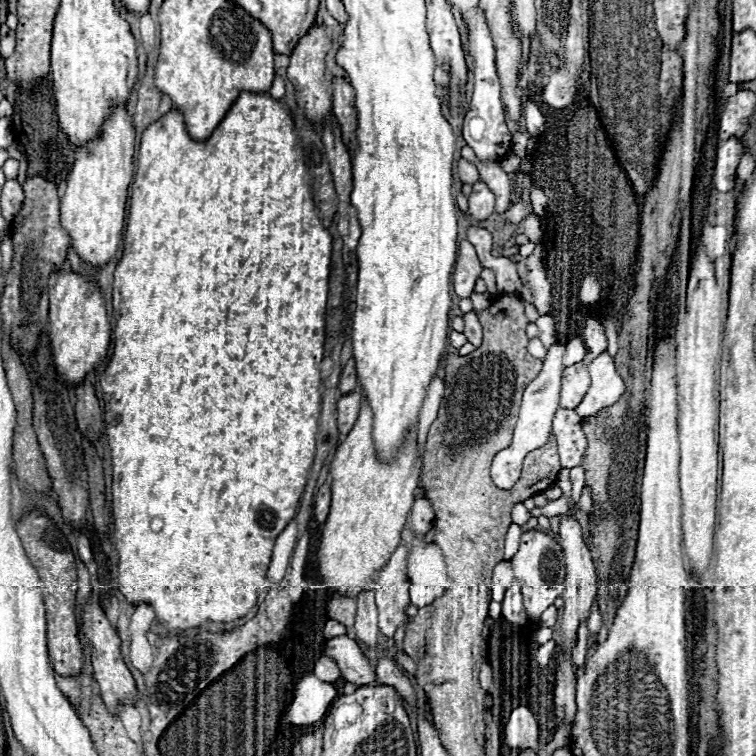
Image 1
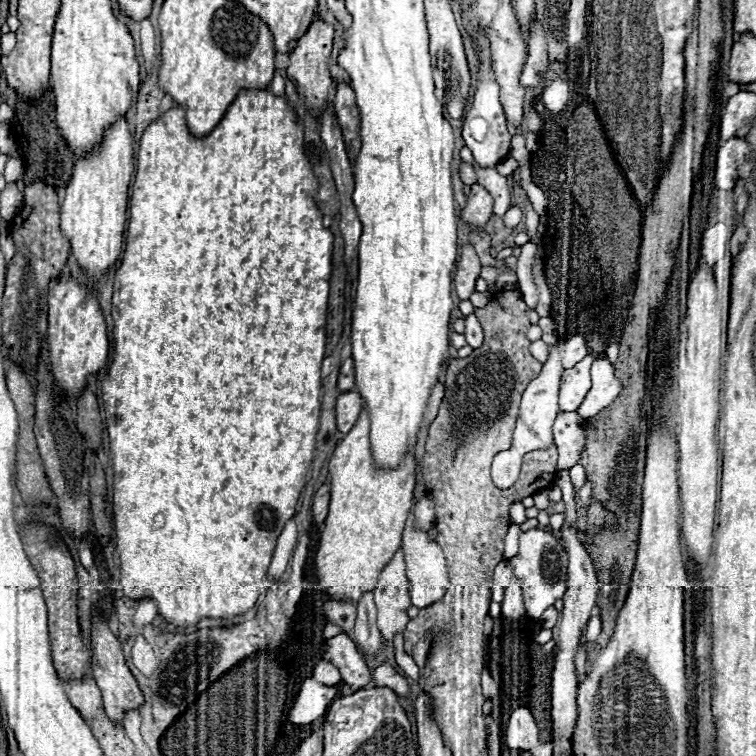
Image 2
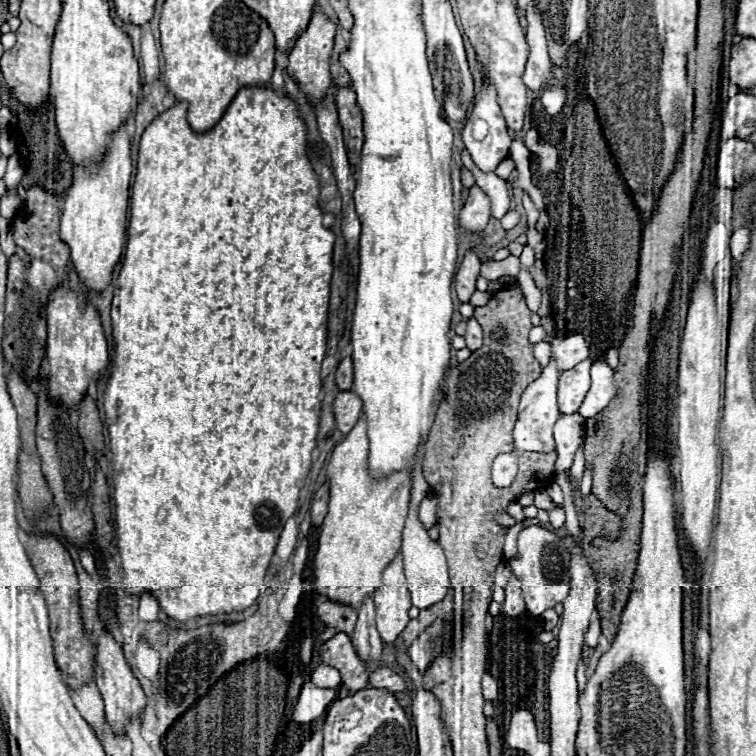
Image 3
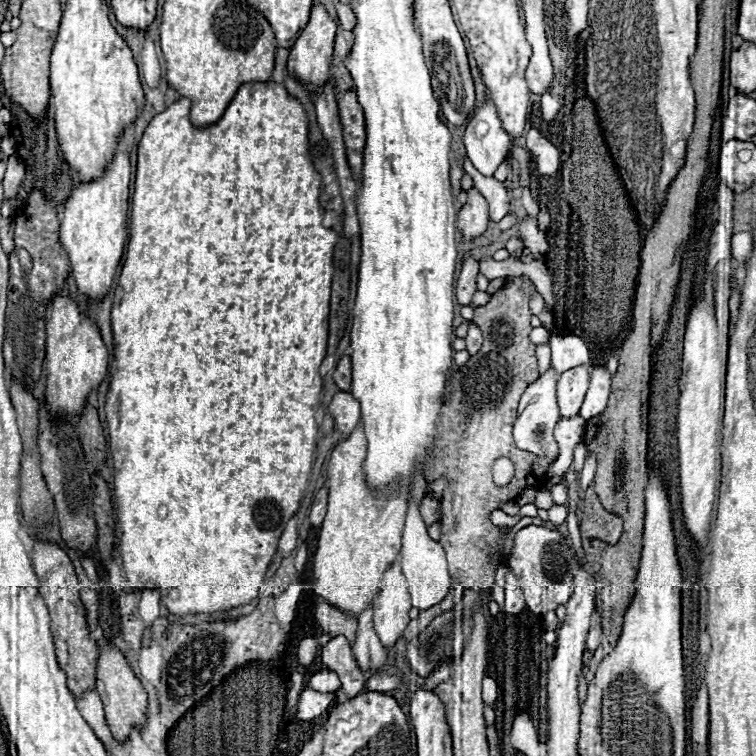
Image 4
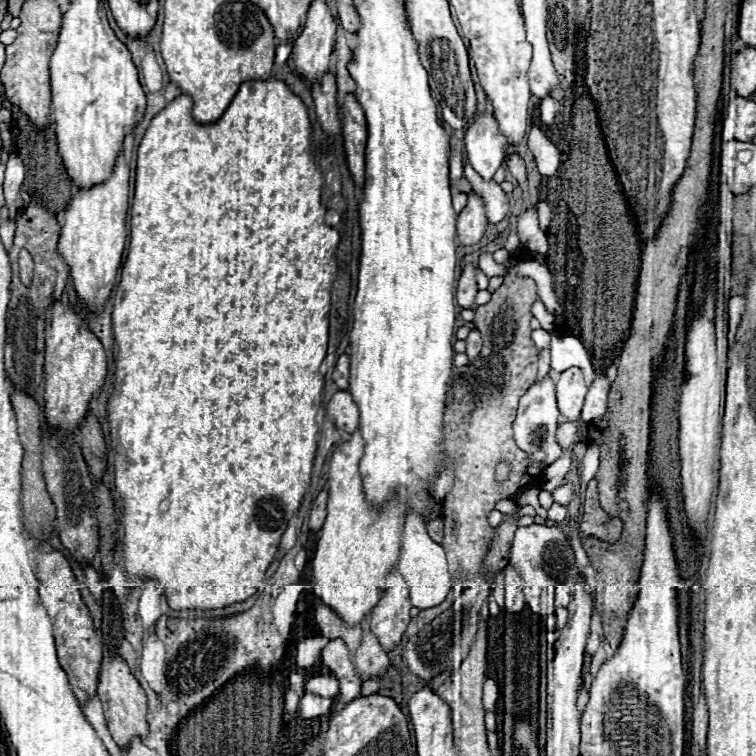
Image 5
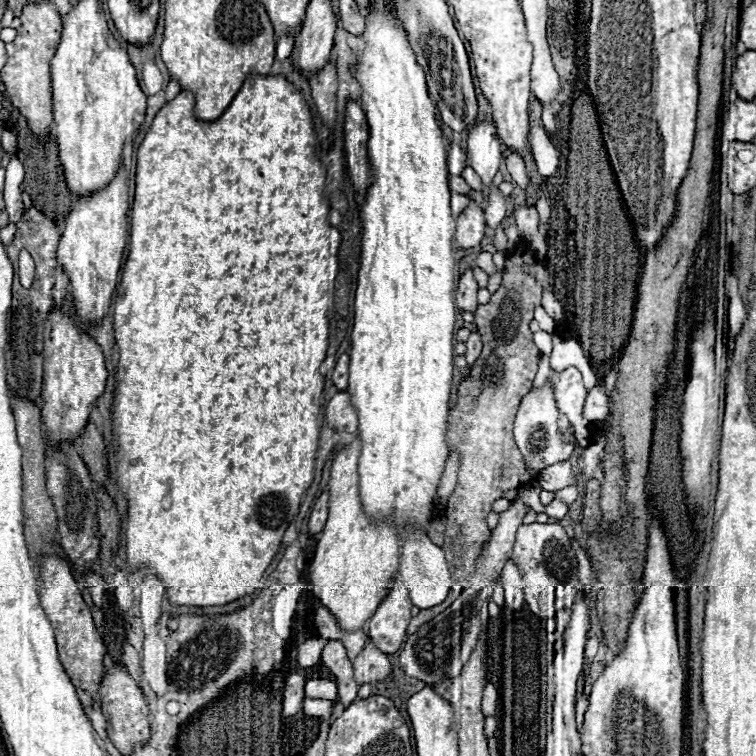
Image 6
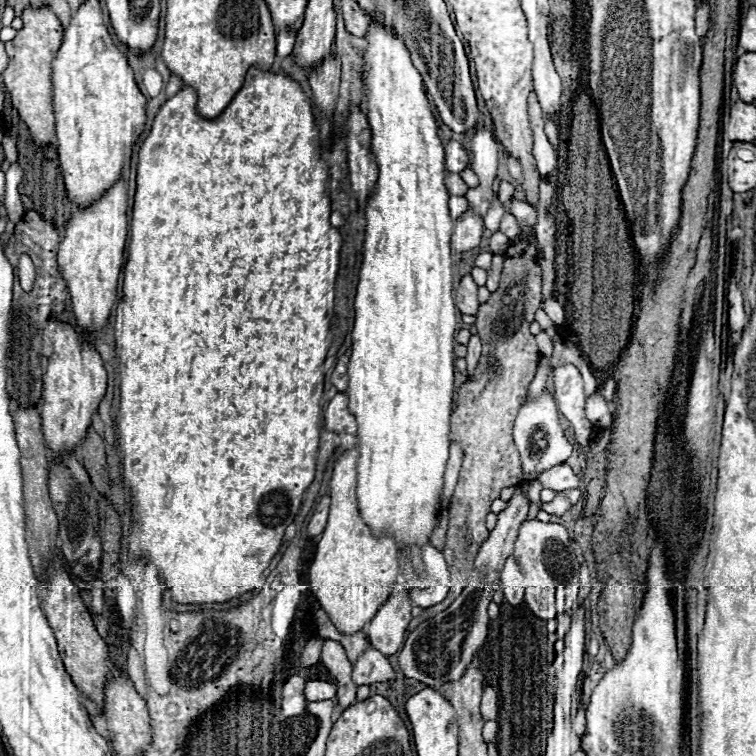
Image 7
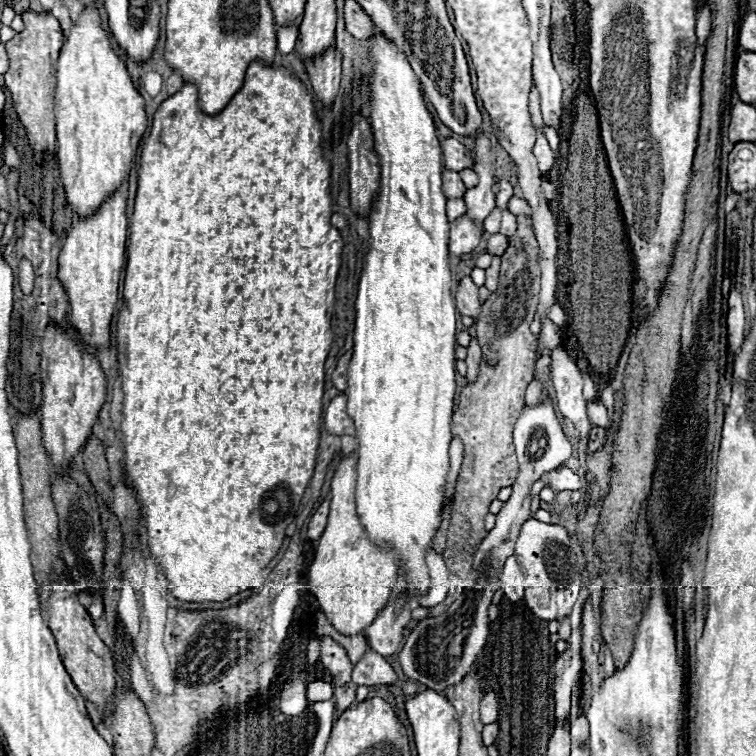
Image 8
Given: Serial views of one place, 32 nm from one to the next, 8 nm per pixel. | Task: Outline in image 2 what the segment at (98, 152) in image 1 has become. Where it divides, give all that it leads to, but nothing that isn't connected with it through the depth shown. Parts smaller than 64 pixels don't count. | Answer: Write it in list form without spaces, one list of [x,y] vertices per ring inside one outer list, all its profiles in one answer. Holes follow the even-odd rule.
[[[120,116],[112,126],[106,128],[104,140],[92,148],[88,156],[82,156],[74,164],[66,196],[62,202],[60,228],[70,240],[72,252],[78,258],[80,268],[94,286],[100,286],[100,280],[110,264],[116,262],[126,226],[126,206],[128,206],[128,186],[132,180],[134,164],[134,136],[128,128],[126,116]]]

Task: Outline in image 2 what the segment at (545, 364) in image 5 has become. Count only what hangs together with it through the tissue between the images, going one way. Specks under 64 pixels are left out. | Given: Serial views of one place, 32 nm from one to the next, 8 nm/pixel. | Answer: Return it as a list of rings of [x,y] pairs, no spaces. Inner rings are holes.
[[[534,340],[534,342],[530,344],[530,354],[532,354],[534,358],[538,358],[540,362],[546,362],[548,352],[550,352],[550,348],[548,348],[542,340]]]

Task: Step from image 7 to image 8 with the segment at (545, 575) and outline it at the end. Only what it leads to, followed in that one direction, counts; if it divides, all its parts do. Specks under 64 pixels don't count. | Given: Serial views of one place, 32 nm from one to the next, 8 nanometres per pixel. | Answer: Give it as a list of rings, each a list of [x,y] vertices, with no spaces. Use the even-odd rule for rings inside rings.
[[[536,520],[524,522],[514,556],[518,558],[518,564],[526,578],[526,606],[540,620],[558,620],[568,616],[580,590],[580,564],[576,560],[566,528],[560,524],[544,524]]]

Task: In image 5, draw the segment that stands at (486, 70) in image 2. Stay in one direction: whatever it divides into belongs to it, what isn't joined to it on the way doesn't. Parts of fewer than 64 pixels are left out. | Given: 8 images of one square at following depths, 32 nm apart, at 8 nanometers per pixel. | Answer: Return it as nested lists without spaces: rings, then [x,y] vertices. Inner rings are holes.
[[[484,110],[474,116],[474,120],[468,124],[464,142],[466,158],[470,160],[474,170],[482,178],[490,180],[508,152],[508,140],[498,128],[494,110]]]

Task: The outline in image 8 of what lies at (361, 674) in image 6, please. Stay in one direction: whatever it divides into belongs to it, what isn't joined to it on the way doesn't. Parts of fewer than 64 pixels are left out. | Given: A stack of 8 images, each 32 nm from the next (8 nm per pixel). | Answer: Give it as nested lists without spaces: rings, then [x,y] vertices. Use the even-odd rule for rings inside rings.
[[[368,650],[354,664],[352,682],[358,686],[372,686],[372,684],[396,684],[399,680],[384,656],[380,656],[374,650]]]

